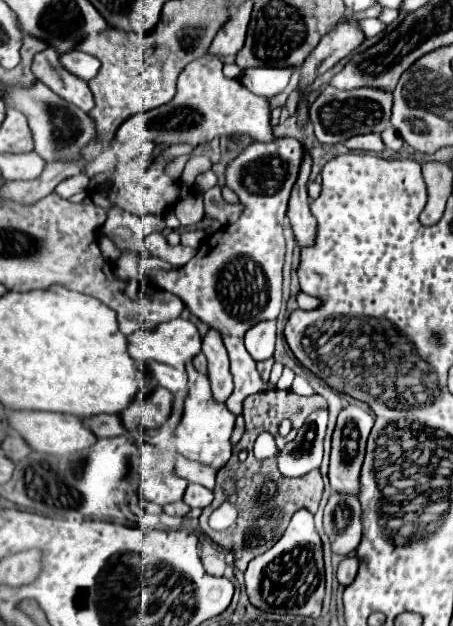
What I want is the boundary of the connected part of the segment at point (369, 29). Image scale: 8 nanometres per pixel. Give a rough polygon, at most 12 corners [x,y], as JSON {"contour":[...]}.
{"contour":[[360,19],[366,37],[376,37],[386,29],[378,19]]}

